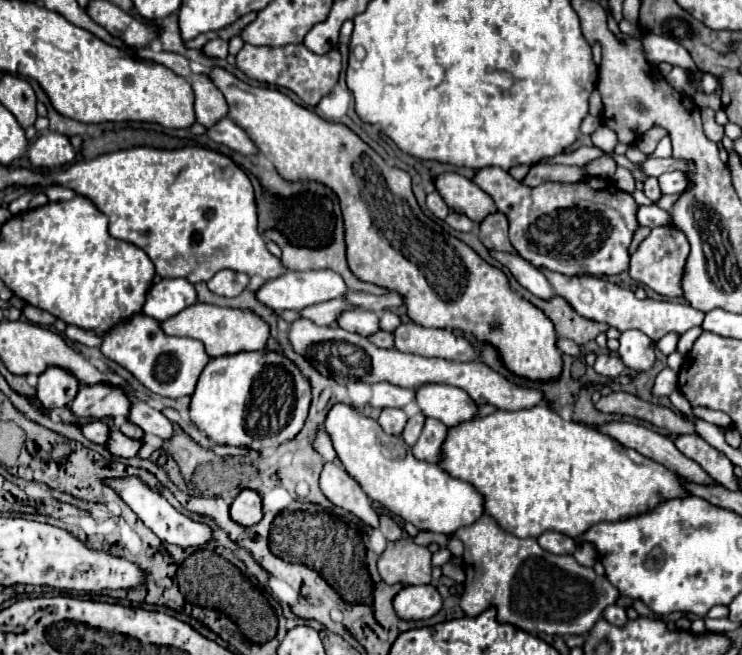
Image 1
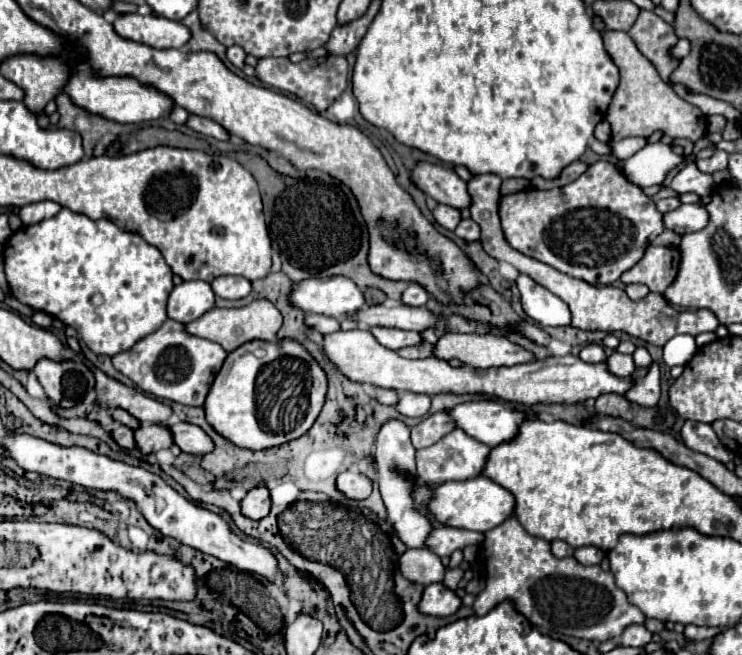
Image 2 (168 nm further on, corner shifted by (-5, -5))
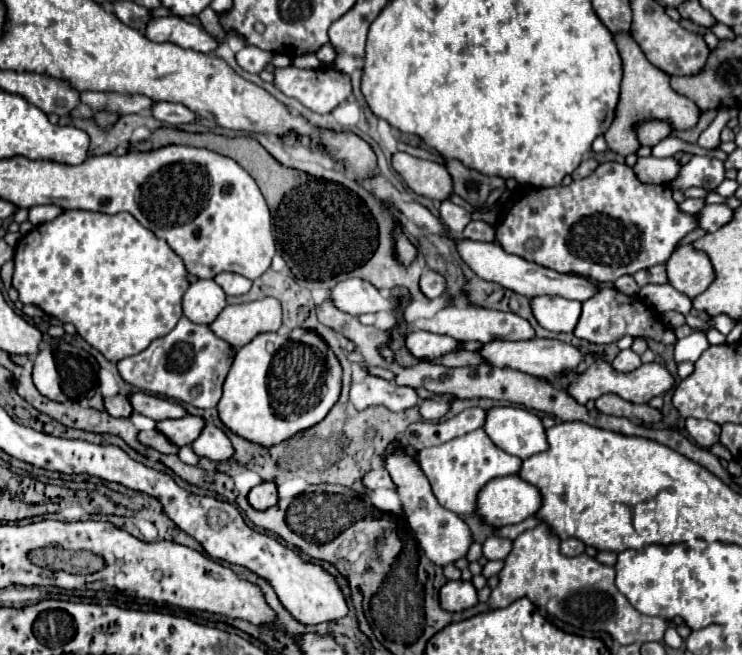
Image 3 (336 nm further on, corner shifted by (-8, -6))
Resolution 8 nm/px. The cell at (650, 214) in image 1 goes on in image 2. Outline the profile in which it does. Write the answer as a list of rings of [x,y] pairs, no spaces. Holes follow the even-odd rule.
[[[681,204],[677,210],[665,214],[665,228],[687,234],[705,228],[709,222],[709,212],[703,204]]]

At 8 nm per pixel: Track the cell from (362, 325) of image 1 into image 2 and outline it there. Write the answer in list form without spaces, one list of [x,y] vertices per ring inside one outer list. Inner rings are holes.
[[[371,328],[373,336],[387,348],[399,350],[405,346],[415,346],[423,342],[423,336],[419,332],[409,332],[409,330],[397,330],[397,328]]]

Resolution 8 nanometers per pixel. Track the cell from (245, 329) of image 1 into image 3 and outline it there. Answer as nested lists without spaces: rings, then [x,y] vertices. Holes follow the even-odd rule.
[[[266,297],[244,305],[226,305],[208,327],[216,337],[224,339],[234,349],[240,349],[250,343],[258,333],[278,331],[280,325],[280,303],[272,297]]]

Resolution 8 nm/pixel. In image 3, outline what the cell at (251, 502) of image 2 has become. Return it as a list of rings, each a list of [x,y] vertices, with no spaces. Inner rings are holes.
[[[260,483],[256,485],[250,493],[248,493],[248,501],[252,507],[256,507],[258,511],[266,511],[270,507],[274,507],[278,503],[278,495],[276,495],[276,485],[274,483]]]

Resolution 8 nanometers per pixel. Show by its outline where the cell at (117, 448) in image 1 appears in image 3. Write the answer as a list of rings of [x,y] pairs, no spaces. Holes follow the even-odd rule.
[[[186,415],[182,419],[166,419],[166,421],[156,423],[156,429],[170,443],[176,443],[178,447],[190,445],[200,435],[202,427],[204,427],[204,419],[194,417],[194,415]]]

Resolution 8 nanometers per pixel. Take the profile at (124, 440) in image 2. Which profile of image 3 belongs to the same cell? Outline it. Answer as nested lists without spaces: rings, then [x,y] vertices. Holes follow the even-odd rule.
[[[152,429],[152,431],[140,431],[140,433],[138,433],[138,441],[140,441],[142,445],[146,445],[146,447],[152,447],[152,449],[160,451],[160,453],[178,453],[178,447],[172,445],[172,443],[170,443],[162,433],[158,433],[156,429]]]

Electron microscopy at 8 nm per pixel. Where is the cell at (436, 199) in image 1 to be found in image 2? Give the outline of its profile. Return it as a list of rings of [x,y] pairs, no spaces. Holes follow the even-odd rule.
[[[439,204],[439,206],[433,210],[433,216],[435,216],[435,220],[437,220],[443,228],[447,228],[447,230],[455,230],[457,224],[461,222],[461,212],[459,212],[457,208],[445,206],[445,204]]]

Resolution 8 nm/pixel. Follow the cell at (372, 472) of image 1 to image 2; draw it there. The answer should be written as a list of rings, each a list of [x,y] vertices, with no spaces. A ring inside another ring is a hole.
[[[477,476],[473,480],[465,482],[443,482],[435,492],[431,492],[421,478],[415,482],[415,492],[413,498],[417,498],[417,504],[427,504],[427,510],[443,524],[453,526],[453,528],[467,528],[467,530],[479,530],[487,532],[505,522],[509,516],[515,512],[515,496],[493,482],[487,476]]]

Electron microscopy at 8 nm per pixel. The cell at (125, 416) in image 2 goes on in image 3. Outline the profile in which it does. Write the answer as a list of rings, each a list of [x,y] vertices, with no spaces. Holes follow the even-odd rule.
[[[126,395],[106,397],[106,399],[104,399],[104,405],[106,405],[106,411],[108,411],[112,417],[130,417],[132,411],[134,411]]]

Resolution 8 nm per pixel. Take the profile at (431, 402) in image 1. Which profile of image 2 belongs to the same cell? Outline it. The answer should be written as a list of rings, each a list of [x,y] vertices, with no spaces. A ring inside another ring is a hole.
[[[491,400],[463,402],[457,404],[449,414],[461,430],[491,448],[511,442],[527,418],[525,412],[511,410],[505,404]]]

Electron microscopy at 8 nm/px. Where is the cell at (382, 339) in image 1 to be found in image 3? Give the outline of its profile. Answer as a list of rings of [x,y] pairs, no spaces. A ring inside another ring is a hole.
[[[452,351],[452,355],[440,355],[440,359],[432,359],[430,363],[438,363],[444,367],[468,367],[468,365],[480,365],[482,359],[480,355],[470,351]]]

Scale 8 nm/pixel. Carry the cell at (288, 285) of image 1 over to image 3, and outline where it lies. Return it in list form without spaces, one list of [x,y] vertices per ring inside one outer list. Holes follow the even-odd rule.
[[[346,279],[336,283],[330,289],[332,305],[350,315],[362,313],[378,313],[386,309],[394,309],[398,305],[396,299],[386,299],[372,283],[364,279]]]

